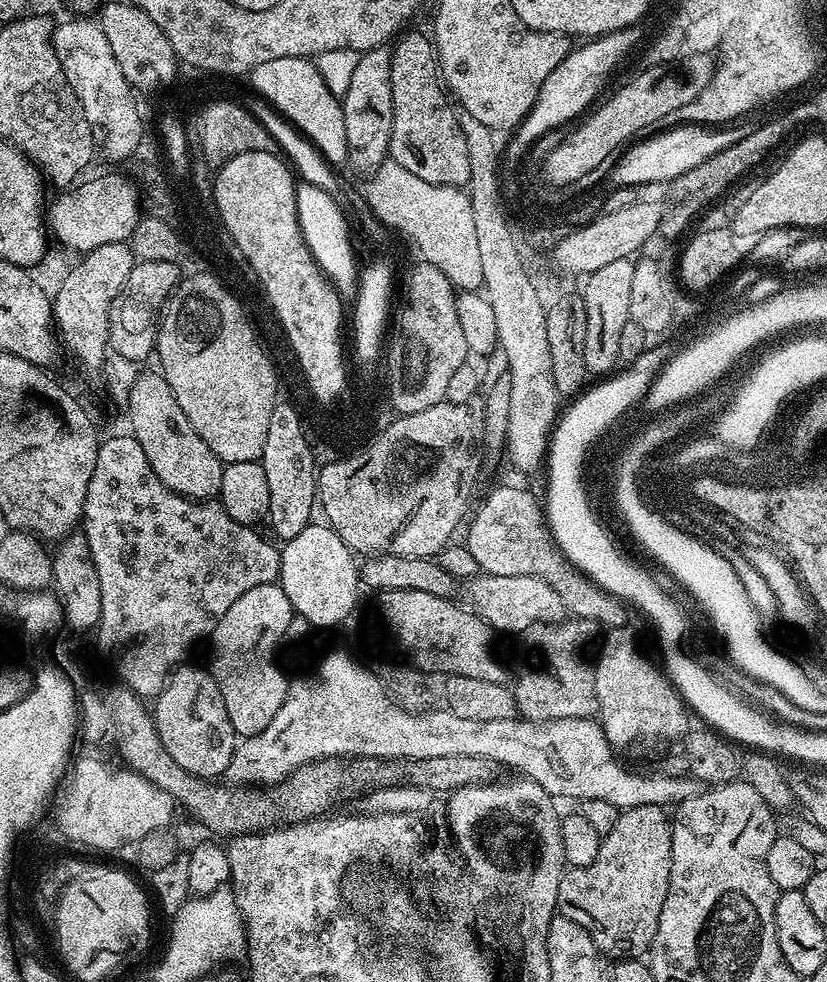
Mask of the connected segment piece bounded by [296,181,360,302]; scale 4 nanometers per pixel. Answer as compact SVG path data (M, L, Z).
M301 181L296 188L299 228L303 232L307 248L310 249L325 276L335 285L341 299L352 302L358 292L360 266L354 260L354 248L346 218L336 199L333 193L319 190L312 183Z

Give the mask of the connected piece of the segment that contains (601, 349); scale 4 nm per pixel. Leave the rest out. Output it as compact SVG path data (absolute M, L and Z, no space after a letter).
M618 258L618 262L598 266L598 270L588 273L583 281L585 284L582 295L586 306L586 370L593 377L603 377L621 363L619 342L623 340L622 326L630 324L628 315L632 279L634 279L633 261L629 258Z

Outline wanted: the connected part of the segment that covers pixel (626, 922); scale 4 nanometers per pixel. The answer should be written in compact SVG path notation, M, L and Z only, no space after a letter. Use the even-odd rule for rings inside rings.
M659 804L625 808L614 830L601 839L598 858L594 858L594 862L585 868L568 868L565 871L562 886L558 886L556 911L570 918L570 922L578 922L578 926L590 934L601 957L609 956L612 962L643 957L652 947L654 934L658 934L658 918L670 886L671 861L672 821L669 813Z

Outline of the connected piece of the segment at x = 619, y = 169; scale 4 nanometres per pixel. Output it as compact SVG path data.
M685 122L680 126L681 128L672 128L669 132L657 131L652 134L657 136L649 135L647 138L637 139L631 146L625 147L619 153L619 160L613 166L610 175L613 185L622 188L641 186L640 184L667 185L682 174L694 170L714 154L726 150L734 142L741 140L745 134L743 127L734 128L738 126L705 126L702 123Z

